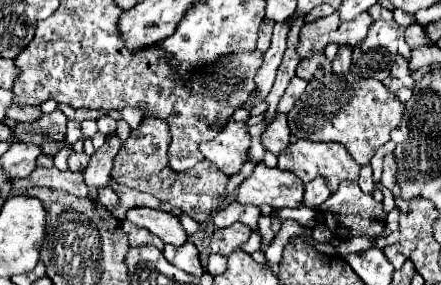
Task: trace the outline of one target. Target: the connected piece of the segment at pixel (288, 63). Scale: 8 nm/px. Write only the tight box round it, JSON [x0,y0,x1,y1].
[266,17,304,121]

